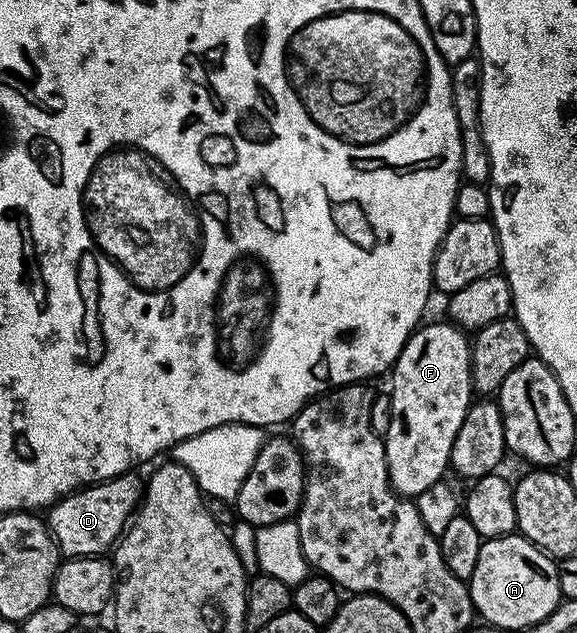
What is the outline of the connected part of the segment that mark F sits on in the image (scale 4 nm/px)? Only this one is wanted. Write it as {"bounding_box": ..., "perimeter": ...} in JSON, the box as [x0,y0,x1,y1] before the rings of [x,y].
{"bounding_box":[384,323,472,498],"perimeter":[[[423,323],[410,335],[392,369],[394,389],[388,392],[390,425],[384,443],[390,485],[399,496],[416,498],[445,477],[456,430],[472,403],[471,341],[457,324],[445,323]]]}

